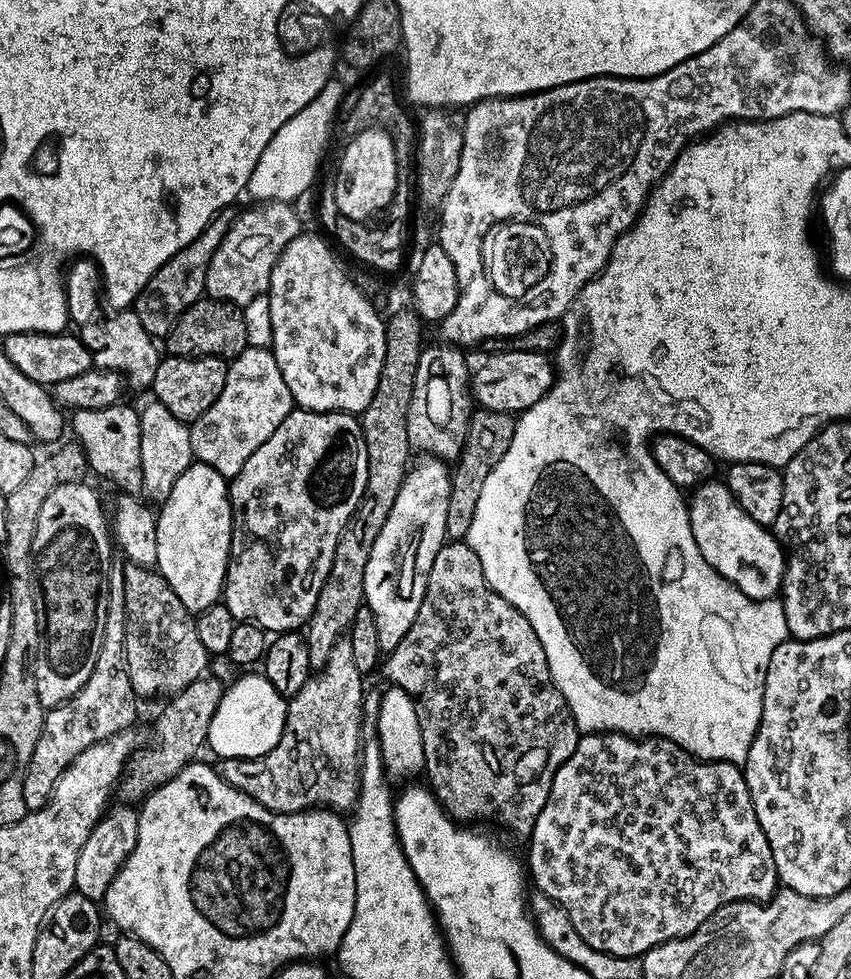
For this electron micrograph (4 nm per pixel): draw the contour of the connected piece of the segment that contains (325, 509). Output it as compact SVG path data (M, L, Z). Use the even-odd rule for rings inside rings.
M296 408L285 418L282 426L246 458L246 466L231 477L228 485L228 501L232 507L232 541L228 555L228 569L224 579L222 603L234 614L237 622L248 621L263 628L268 634L295 632L303 629L314 610L314 602L318 602L318 590L326 582L326 574L330 574L330 562L334 562L334 550L338 546L338 538L346 526L346 522L354 514L362 494L366 490L366 442L364 432L360 429L359 419L351 412L308 412L305 408Z

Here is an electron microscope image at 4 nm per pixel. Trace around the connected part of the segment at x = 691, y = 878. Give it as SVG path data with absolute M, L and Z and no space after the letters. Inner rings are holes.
M601 732L584 734L577 739L574 754L562 762L562 766L554 774L554 782L550 786L550 794L546 806L542 806L542 814L538 814L538 822L534 826L526 856L526 868L530 880L544 895L559 904L562 910L574 922L574 930L594 946L594 950L602 950L614 956L643 957L654 946L677 940L679 936L689 936L702 922L706 922L722 906L735 900L766 901L778 891L778 877L774 866L774 854L770 850L770 842L766 842L766 834L762 834L762 826L758 822L758 814L754 810L754 802L750 790L746 786L746 778L739 764L727 764L724 760L697 760L685 748L677 748L674 742L661 740L659 736L633 738L621 732Z

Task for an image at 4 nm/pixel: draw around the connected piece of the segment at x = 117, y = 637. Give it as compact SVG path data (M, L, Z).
M113 563L108 570L108 591L106 593L106 622L104 637L100 643L98 662L94 666L94 674L78 690L74 698L70 698L57 708L47 709L44 713L44 729L38 738L38 746L34 746L34 754L28 763L28 769L22 782L22 798L29 810L43 808L52 797L52 791L60 775L90 746L99 740L108 740L115 732L126 732L133 727L136 720L136 703L138 697L130 686L128 667L126 666L126 598L124 597L124 564Z

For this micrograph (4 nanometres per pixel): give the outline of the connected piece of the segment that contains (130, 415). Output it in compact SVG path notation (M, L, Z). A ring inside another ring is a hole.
M127 402L102 410L75 410L70 416L70 432L84 450L87 467L113 480L124 494L142 493L142 434L140 413Z

